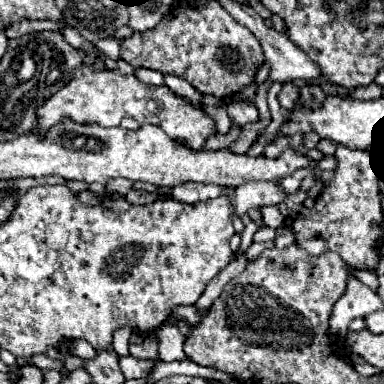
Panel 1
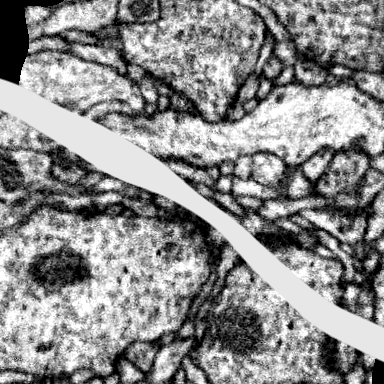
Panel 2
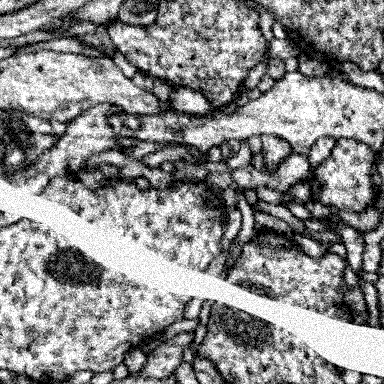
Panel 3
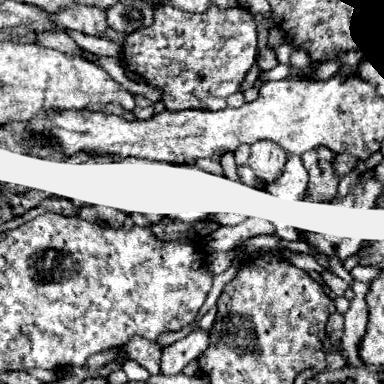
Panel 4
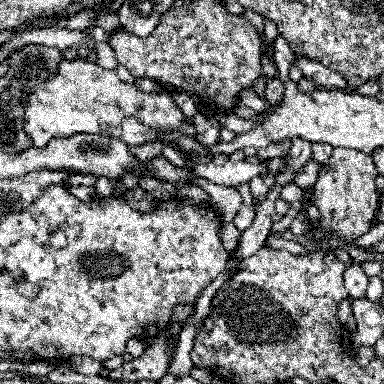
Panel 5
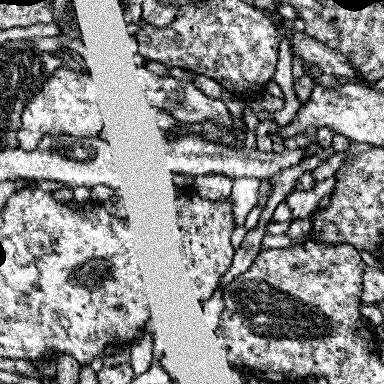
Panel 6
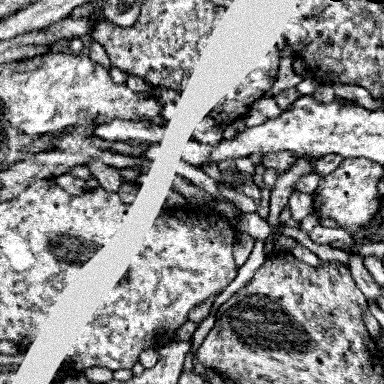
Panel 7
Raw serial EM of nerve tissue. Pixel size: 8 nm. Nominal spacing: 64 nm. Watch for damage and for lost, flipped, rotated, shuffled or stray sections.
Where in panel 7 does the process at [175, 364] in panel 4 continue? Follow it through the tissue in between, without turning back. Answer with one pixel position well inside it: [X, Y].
[166, 373]

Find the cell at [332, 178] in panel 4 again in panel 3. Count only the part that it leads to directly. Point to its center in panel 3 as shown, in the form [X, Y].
[321, 151]

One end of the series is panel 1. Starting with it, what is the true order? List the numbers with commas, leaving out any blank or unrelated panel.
1, 6, 5, 7, 3, 2, 4

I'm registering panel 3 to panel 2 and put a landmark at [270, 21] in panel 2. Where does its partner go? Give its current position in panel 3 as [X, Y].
[269, 20]

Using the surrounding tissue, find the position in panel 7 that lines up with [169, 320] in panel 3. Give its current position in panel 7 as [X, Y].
[181, 320]

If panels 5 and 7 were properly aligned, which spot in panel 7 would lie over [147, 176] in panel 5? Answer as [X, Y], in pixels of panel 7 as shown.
[137, 169]

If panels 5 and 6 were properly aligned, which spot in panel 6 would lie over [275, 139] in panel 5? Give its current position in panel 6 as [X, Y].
[298, 131]

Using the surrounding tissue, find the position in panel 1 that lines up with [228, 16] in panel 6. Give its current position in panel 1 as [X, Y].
[210, 22]

